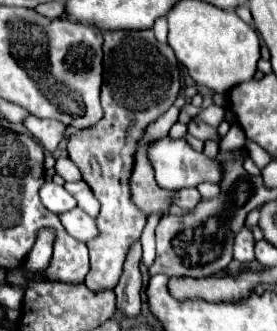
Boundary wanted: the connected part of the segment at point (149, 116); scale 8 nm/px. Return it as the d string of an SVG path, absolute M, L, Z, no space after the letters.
M139 30L139 32L105 32L105 44L103 44L103 86L101 86L101 106L103 106L103 118L87 130L79 130L69 136L69 158L75 162L75 166L81 170L83 180L93 190L95 198L101 202L101 212L97 216L97 228L99 236L95 240L87 242L89 256L91 256L91 270L85 278L85 286L91 292L103 292L115 288L123 262L127 256L127 250L133 240L141 236L141 230L145 226L145 214L131 202L129 192L129 174L133 168L133 154L139 136L143 134L145 126L159 118L163 112L167 112L177 98L181 90L181 78L179 78L179 62L173 54L173 50L167 44L159 44L153 36L153 30Z

